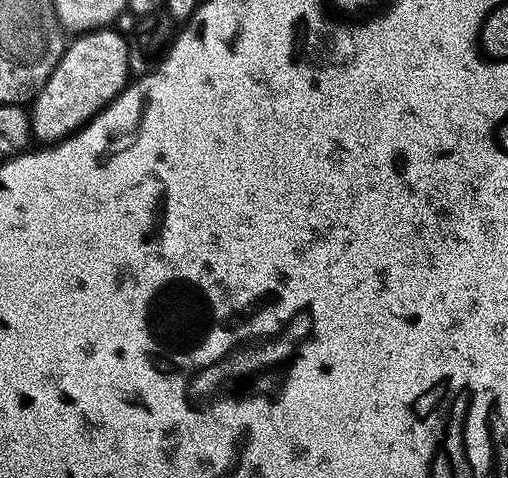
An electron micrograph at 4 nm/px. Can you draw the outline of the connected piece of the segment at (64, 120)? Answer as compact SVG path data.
M97 29L75 36L76 39L64 48L64 55L54 65L54 73L42 85L36 98L30 104L32 133L44 145L59 143L60 140L75 135L100 114L108 104L129 86L128 40L116 29Z

